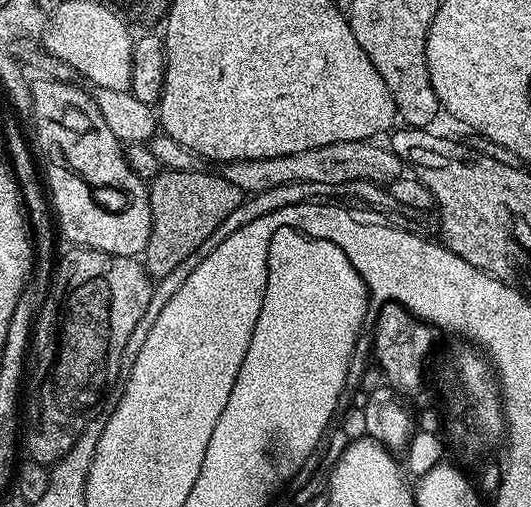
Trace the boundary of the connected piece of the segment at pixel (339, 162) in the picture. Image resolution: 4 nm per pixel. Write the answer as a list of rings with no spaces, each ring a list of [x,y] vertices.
[[[361,139],[360,141],[340,141],[332,145],[320,145],[316,149],[308,149],[304,153],[292,153],[284,157],[268,157],[267,159],[257,159],[256,161],[232,161],[223,163],[220,167],[220,174],[236,189],[240,189],[247,196],[259,195],[268,189],[276,189],[280,185],[296,185],[297,183],[307,183],[308,185],[340,185],[341,183],[361,183],[369,181],[379,185],[389,184],[395,179],[403,178],[404,164],[396,153],[390,151],[389,146],[382,145],[374,141]]]

